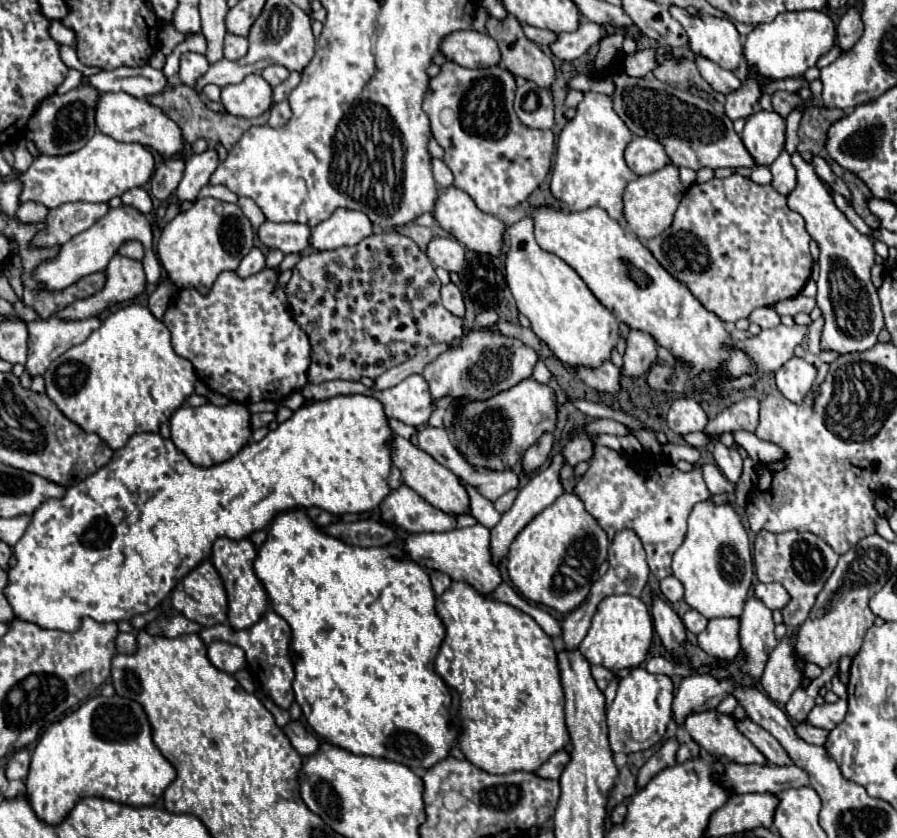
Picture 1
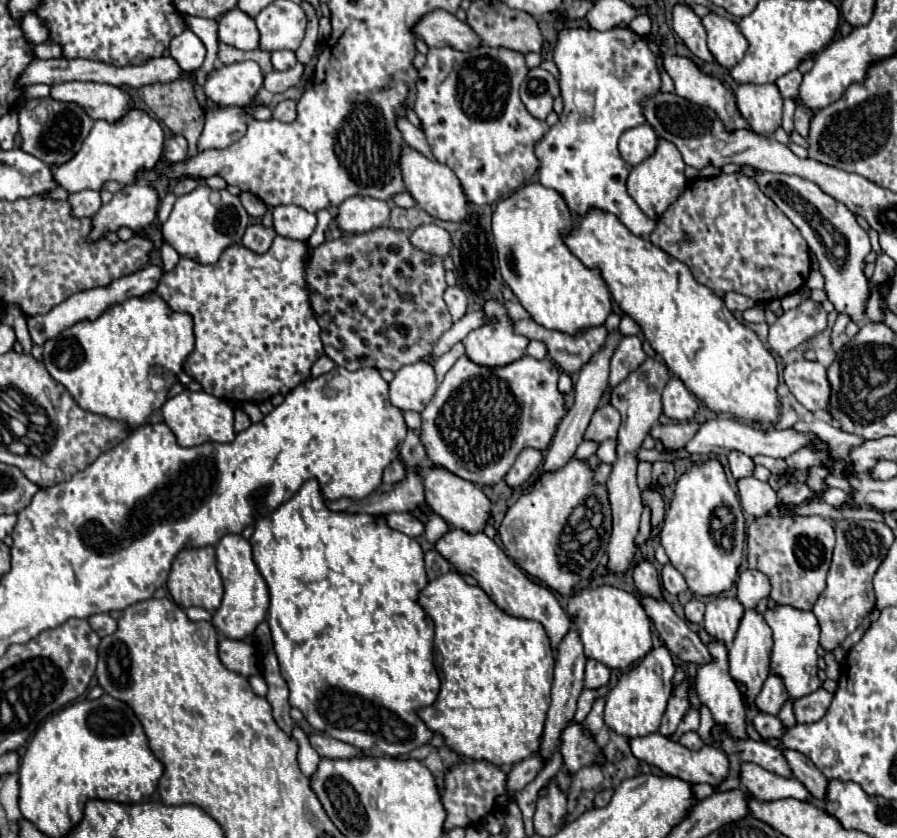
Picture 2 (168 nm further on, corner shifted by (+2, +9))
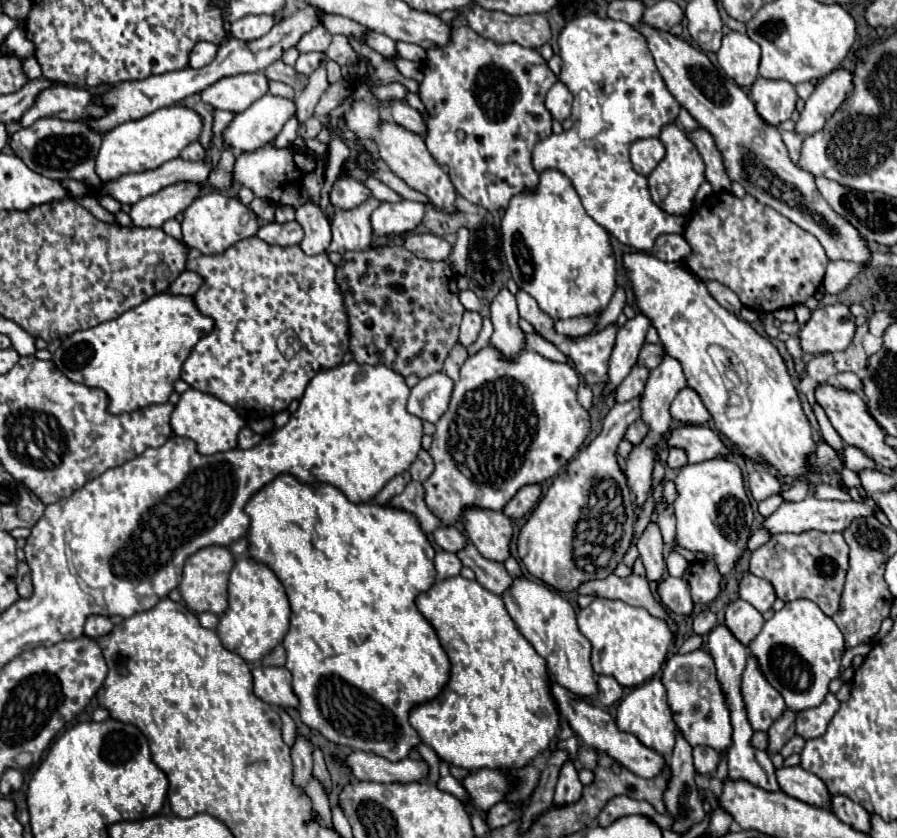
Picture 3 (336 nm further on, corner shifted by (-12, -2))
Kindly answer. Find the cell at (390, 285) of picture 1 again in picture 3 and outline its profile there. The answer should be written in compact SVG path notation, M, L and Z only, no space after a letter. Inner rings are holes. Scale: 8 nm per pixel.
M382 246L382 248L368 248L368 250L358 250L358 252L346 252L342 256L340 264L336 266L336 284L338 284L338 288L340 288L342 296L344 296L344 306L346 306L346 314L348 314L348 328L350 328L350 348L348 350L352 352L354 362L358 362L358 364L372 364L372 366L384 364L384 366L392 368L394 372L398 372L402 376L414 374L418 378L426 378L426 376L442 370L442 364L448 358L450 350L458 344L458 324L460 324L462 314L464 314L464 306L458 300L458 284L456 284L454 274L452 274L452 270L450 270L450 266L446 262L434 264L434 262L428 262L428 260L420 260L412 252L408 252L404 246ZM434 306L440 308L440 314L438 316L434 316L430 312Z

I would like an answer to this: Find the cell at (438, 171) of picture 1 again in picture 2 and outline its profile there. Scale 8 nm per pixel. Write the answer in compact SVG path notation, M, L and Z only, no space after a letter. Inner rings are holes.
M398 117L398 129L400 129L404 141L406 141L410 147L414 147L416 151L420 151L422 155L426 155L426 157L432 159L430 145L426 143L426 137L424 137L424 133L422 133L418 127L414 127L406 117Z

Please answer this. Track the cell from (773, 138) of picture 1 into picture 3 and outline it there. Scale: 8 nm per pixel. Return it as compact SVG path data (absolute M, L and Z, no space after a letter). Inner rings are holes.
M758 78L750 88L750 98L756 104L756 112L770 126L780 126L796 110L796 90L786 80Z

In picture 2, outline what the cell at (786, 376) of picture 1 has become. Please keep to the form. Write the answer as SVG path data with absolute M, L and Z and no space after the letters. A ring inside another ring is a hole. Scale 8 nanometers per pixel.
M806 359L790 363L784 369L784 381L790 387L790 393L808 411L826 411L830 401L830 381L826 377L824 365Z

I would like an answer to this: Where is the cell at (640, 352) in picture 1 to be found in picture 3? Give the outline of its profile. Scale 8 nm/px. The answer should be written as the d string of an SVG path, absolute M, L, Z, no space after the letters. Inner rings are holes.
M636 364L632 368L632 372L626 376L626 380L616 388L616 402L630 402L630 400L638 398L640 392L644 390L648 374L650 374L648 368Z

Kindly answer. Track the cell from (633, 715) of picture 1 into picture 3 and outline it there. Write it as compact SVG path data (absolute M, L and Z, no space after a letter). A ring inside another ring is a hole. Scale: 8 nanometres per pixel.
M656 676L640 686L636 686L618 706L618 714L616 714L616 724L622 732L630 732L634 734L644 746L660 752L662 756L670 756L672 748L674 748L674 718L672 718L672 710L666 702L666 688L662 684L662 680Z

